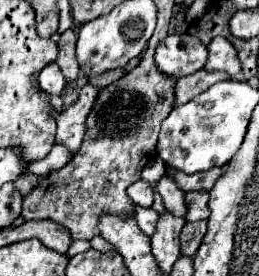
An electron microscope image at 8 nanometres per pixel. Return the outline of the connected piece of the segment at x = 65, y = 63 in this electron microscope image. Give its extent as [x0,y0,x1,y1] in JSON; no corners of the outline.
[57,29,79,81]

